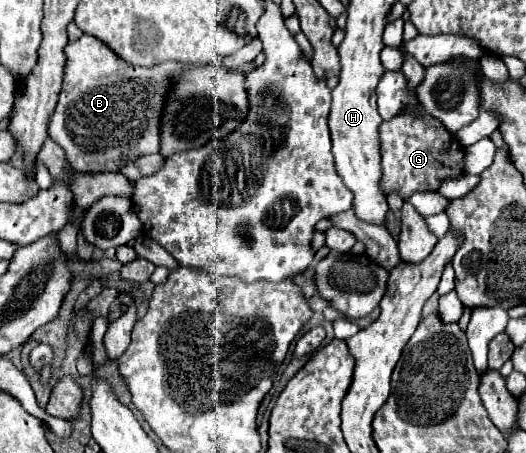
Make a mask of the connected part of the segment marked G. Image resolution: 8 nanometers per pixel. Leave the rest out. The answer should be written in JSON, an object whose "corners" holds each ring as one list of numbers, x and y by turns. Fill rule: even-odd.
{"corners":[[405,110,393,120,383,122,379,126,379,136,383,166,381,186,385,194,397,190,407,200,415,190,437,190,441,180,457,178,463,174,463,146,459,144,455,134,447,132,447,128,427,112,423,118,417,118,413,116,413,112]]}

